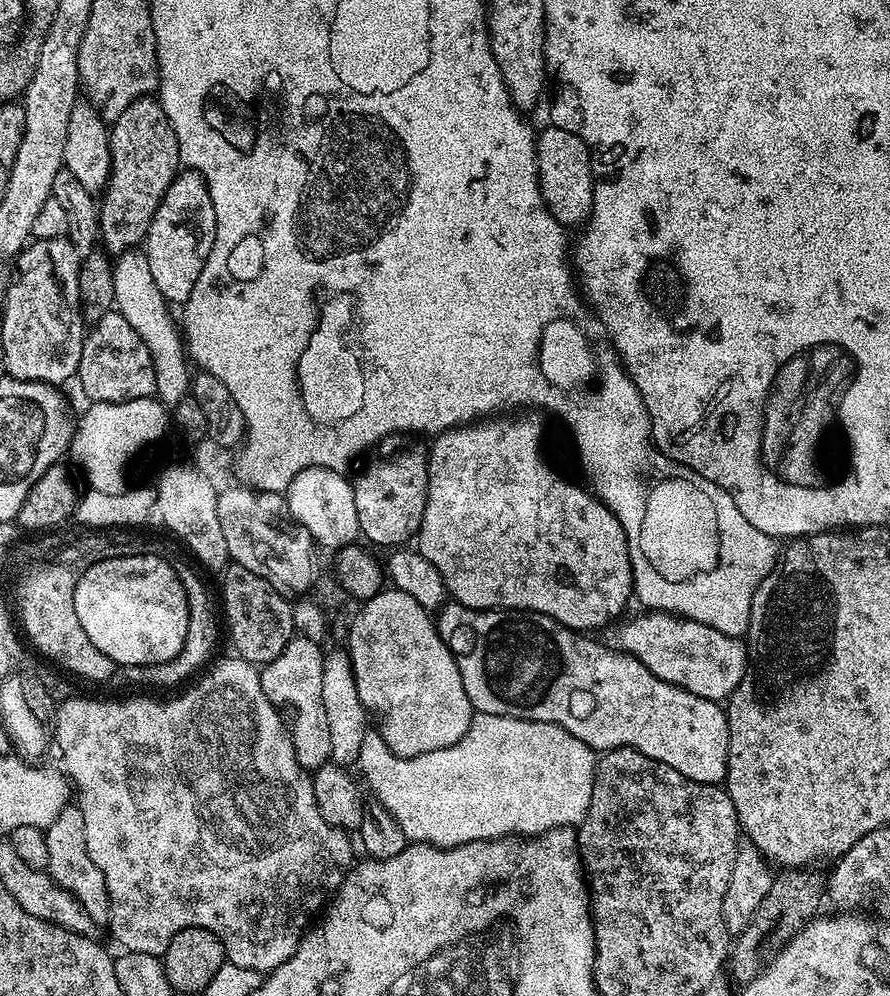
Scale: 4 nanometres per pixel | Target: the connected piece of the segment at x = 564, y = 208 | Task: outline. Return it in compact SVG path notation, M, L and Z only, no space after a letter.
M553 124L537 133L536 163L540 193L555 220L565 228L583 225L592 210L595 188L594 162L588 147L576 132L562 130Z

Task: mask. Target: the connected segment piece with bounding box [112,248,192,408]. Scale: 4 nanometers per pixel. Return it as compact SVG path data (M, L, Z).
M138 248L119 253L113 263L112 277L114 278L113 307L137 331L142 342L146 343L146 348L154 361L158 400L168 408L175 408L182 398L189 395L192 374L191 371L188 372L189 361L183 335L168 312L170 306L167 300L151 277L149 260Z

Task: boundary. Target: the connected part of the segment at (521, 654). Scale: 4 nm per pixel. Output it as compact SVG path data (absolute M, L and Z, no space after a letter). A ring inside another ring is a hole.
M448 602L439 609L435 621L436 630L442 638L442 642L448 646L448 649L452 651L452 657L458 662L458 674L464 676L466 698L470 698L472 707L476 712L522 718L534 722L550 722L562 726L570 734L574 734L574 738L586 742L586 746L599 750L601 753L609 752L613 748L630 747L652 759L657 759L658 762L672 766L674 770L678 770L679 774L690 778L694 782L718 785L725 783L728 775L728 713L717 701L707 700L699 697L698 694L679 688L678 685L663 681L662 678L656 677L641 661L627 652L621 651L619 647L607 648L606 645L591 640L591 635L581 634L571 628L563 628L557 620L549 616L538 616L519 610L496 611L486 608L467 608L465 604ZM488 647L493 648L492 656L488 656Z

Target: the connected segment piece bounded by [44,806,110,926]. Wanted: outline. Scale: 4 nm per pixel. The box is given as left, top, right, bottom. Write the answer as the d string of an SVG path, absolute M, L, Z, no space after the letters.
M65 806L50 822L44 833L46 846L50 850L48 875L58 886L66 889L81 904L86 914L98 926L107 925L110 914L110 894L106 890L106 878L102 878L102 870L94 866L90 854L86 850L86 822L82 822L82 810L79 806Z

